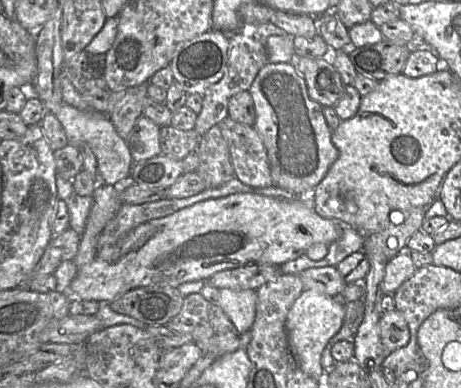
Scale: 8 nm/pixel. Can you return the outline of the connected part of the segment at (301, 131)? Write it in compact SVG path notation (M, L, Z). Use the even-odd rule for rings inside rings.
M268 62L258 72L249 93L256 111L253 126L266 147L274 185L297 197L313 198L313 190L339 156L332 142L333 131L324 117L324 107L309 96L293 62Z

